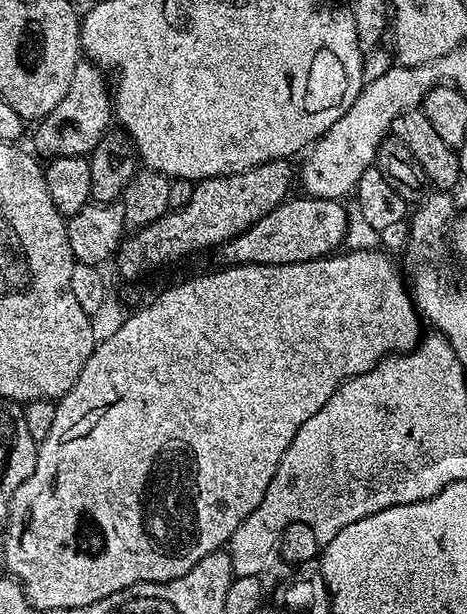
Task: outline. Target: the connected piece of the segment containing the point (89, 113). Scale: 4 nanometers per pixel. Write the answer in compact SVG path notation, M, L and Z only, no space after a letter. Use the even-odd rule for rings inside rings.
M78 63L69 87L69 95L63 98L63 102L59 102L59 106L55 106L55 110L51 110L51 114L41 117L36 125L38 128L33 136L32 147L42 157L88 157L110 131L109 123L114 123L115 120L115 100L111 95L110 81L108 84L101 72L105 73L92 63Z

